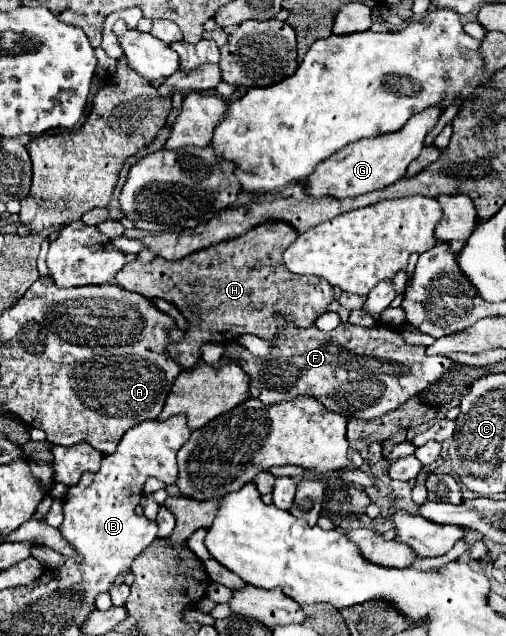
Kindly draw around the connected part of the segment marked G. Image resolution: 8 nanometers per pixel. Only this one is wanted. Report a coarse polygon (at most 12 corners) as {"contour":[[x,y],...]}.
{"contour":[[441,109],[347,145],[305,179],[311,197],[385,189],[421,153]]}

